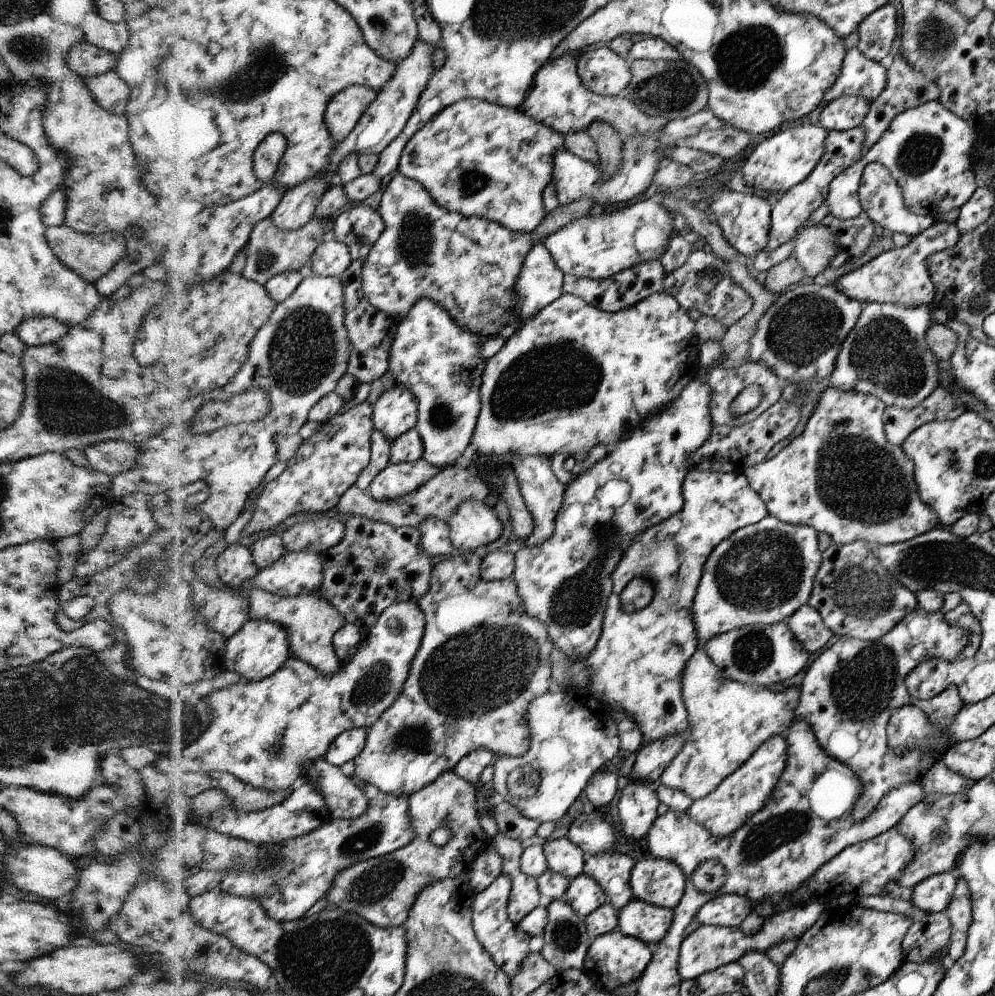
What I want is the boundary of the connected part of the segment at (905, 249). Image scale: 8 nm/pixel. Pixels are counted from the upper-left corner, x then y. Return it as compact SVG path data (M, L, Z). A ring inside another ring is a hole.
M936 219L934 225L913 236L906 246L888 248L861 267L839 277L832 286L848 298L865 303L894 303L908 307L930 305L935 301L935 286L928 276L926 260L931 254L952 248L959 236L956 223Z

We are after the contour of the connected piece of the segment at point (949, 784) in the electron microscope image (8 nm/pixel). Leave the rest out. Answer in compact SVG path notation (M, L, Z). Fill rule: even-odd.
M938 759L927 772L921 785L925 796L932 793L953 795L971 787L974 782L976 781L969 781L961 774L952 772L952 769L948 768L942 759Z

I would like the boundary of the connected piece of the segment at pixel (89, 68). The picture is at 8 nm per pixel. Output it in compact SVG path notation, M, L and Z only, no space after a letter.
M82 41L71 46L69 69L82 79L99 77L108 71L114 71L119 61L119 54L98 48Z

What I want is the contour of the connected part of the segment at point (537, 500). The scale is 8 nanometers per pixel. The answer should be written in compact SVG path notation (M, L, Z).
M512 455L511 468L515 472L520 494L525 500L526 508L533 518L531 535L523 542L519 542L520 548L532 549L548 542L555 532L556 520L565 504L566 486L556 478L551 469L550 458L534 455Z

